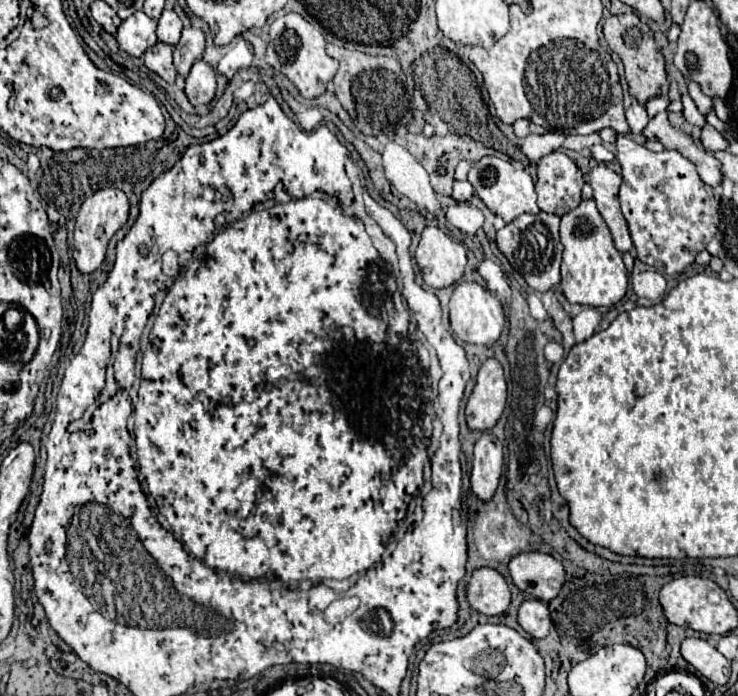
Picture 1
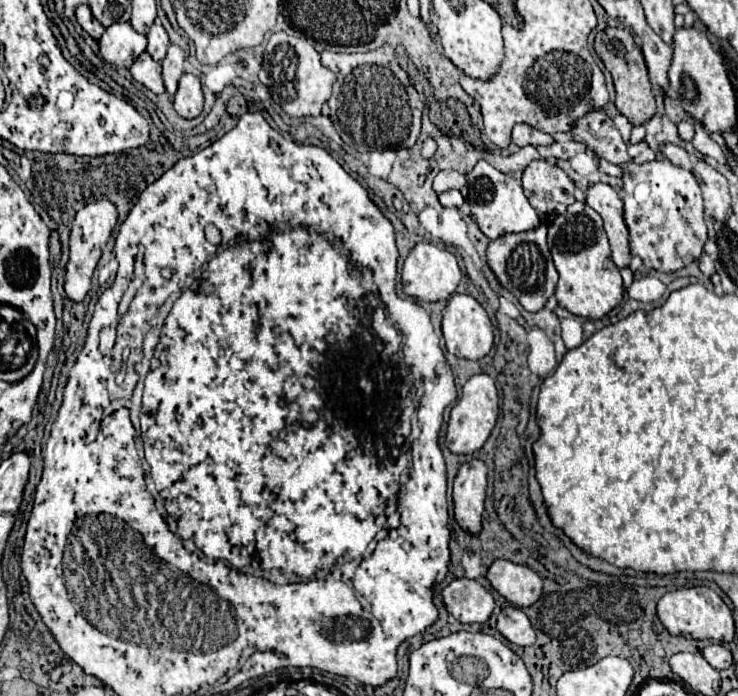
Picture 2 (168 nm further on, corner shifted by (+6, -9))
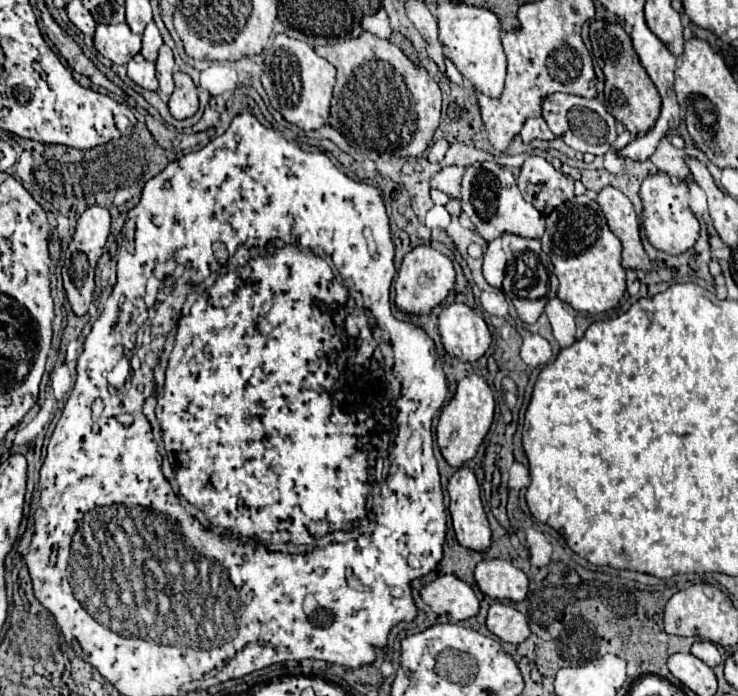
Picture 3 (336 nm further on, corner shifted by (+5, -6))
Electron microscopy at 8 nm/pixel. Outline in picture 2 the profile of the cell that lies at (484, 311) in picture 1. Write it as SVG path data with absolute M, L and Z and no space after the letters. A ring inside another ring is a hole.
M454 293L448 299L442 317L442 333L448 353L460 355L464 359L482 359L492 349L494 343L494 327L486 309L472 295L466 293Z

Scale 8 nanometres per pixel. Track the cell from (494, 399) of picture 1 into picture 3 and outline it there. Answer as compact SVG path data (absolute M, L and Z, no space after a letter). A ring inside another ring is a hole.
M477 374L465 376L457 384L457 390L451 402L441 410L441 416L437 422L437 444L449 466L459 468L475 456L479 444L489 432L489 426L493 422L493 412L495 412L495 400L487 382Z

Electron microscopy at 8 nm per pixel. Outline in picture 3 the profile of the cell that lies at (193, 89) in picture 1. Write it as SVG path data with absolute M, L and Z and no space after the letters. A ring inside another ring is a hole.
M175 72L173 82L175 82L175 92L169 98L171 116L177 120L193 116L199 108L199 100L197 100L197 88L195 88L191 76L187 76L183 72Z

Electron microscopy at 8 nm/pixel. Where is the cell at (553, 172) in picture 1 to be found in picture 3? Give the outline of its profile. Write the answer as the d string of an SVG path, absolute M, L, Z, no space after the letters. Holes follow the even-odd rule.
M529 156L525 160L517 186L523 198L543 216L551 214L555 206L573 198L573 180L563 176L541 156Z

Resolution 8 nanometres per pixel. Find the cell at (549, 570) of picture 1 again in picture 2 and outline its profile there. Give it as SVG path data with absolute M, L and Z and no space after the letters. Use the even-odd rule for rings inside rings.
M496 559L488 569L492 587L514 607L530 607L542 597L542 579L526 565Z

